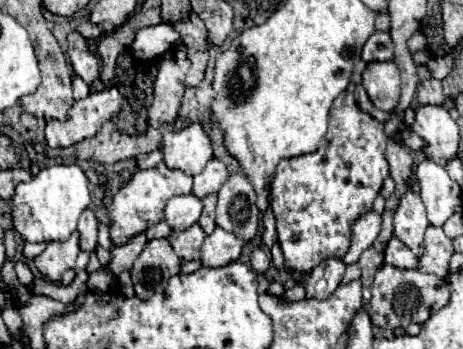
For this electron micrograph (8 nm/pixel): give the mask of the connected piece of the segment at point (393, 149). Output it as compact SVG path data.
M393 141L387 143L387 161L389 161L389 171L395 181L395 193L385 201L385 213L383 213L383 231L387 233L385 239L391 237L391 225L393 225L393 213L399 205L399 199L405 195L409 189L409 179L413 179L413 157L411 151L405 145L397 145Z

